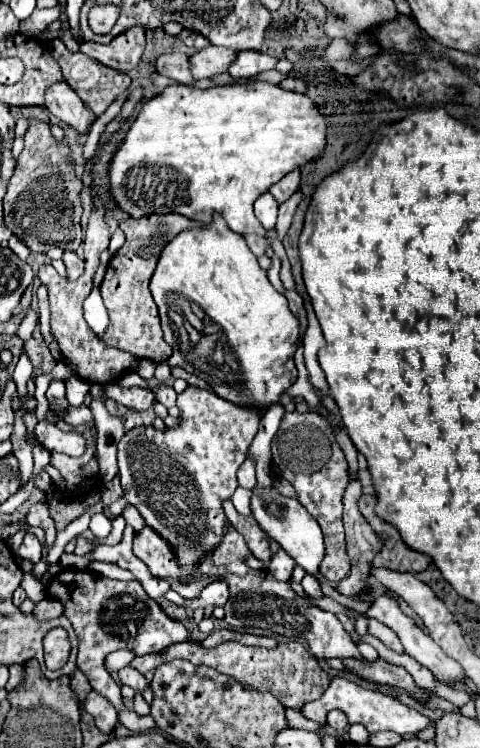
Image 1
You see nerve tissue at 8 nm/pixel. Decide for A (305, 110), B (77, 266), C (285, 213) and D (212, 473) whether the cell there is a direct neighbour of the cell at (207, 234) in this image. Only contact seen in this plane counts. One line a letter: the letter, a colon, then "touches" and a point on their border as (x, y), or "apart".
A: touches (223, 221)
B: apart
C: apart
D: touches (235, 402)

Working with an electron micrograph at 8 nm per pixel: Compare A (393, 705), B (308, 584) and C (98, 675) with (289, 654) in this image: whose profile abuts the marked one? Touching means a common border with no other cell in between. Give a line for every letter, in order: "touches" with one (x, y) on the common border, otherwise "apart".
A: touches (319, 696)
B: apart
C: touches (163, 648)

